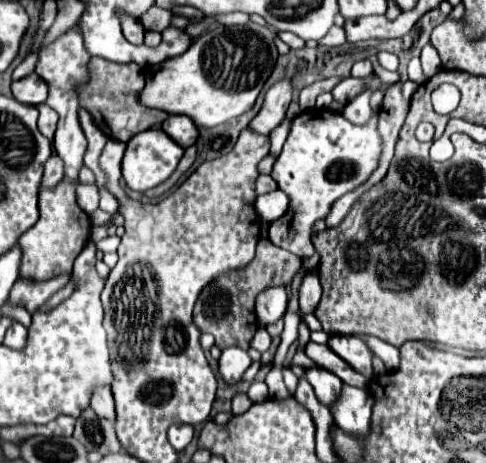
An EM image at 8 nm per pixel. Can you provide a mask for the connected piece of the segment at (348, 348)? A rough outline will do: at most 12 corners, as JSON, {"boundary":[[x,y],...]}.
{"boundary":[[331,335],[327,345],[371,377],[373,351],[361,337]]}

